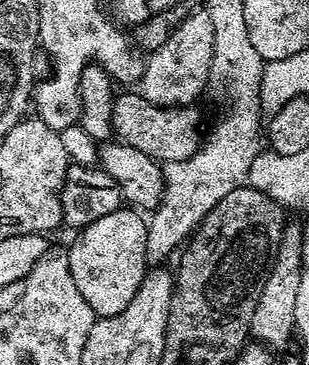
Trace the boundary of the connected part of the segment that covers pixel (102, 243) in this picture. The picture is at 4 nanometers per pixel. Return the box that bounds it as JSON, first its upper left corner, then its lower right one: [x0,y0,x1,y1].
[68,208,148,318]

